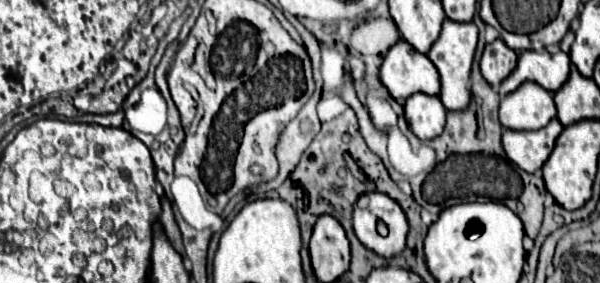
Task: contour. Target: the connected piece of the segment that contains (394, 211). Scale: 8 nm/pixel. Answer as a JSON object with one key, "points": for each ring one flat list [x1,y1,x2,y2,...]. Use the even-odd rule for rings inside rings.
{"points":[[382,192,362,194,354,204,354,232,358,240,374,250,376,254,390,258,404,250,406,234,408,234,408,220,404,210,396,200],[376,220,384,220,390,234,388,238,376,232]]}

